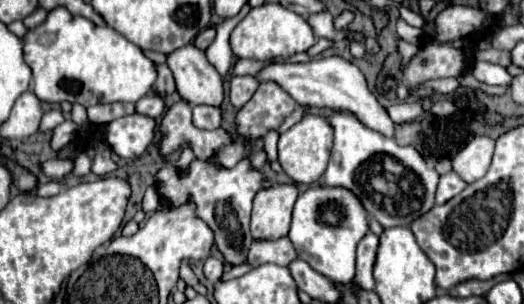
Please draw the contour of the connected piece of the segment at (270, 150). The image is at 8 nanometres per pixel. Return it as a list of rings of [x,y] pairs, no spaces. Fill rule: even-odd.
[[[270,131],[266,137],[264,137],[264,149],[266,149],[266,157],[270,163],[274,163],[278,157],[276,157],[276,143],[278,143],[278,133],[276,131]]]

